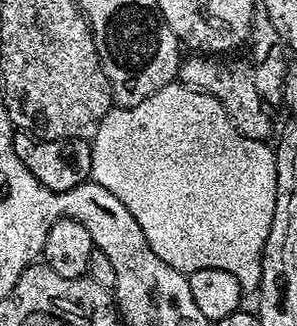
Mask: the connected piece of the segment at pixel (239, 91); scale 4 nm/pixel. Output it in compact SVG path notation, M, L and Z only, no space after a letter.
M189 56L181 63L179 71L180 85L203 92L207 96L215 96L223 104L227 116L235 124L235 128L245 138L254 138L257 142L265 142L274 133L275 125L269 119L270 111L259 96L259 88L255 88L253 67L248 61L233 62L228 66L223 60L210 60L205 56Z

